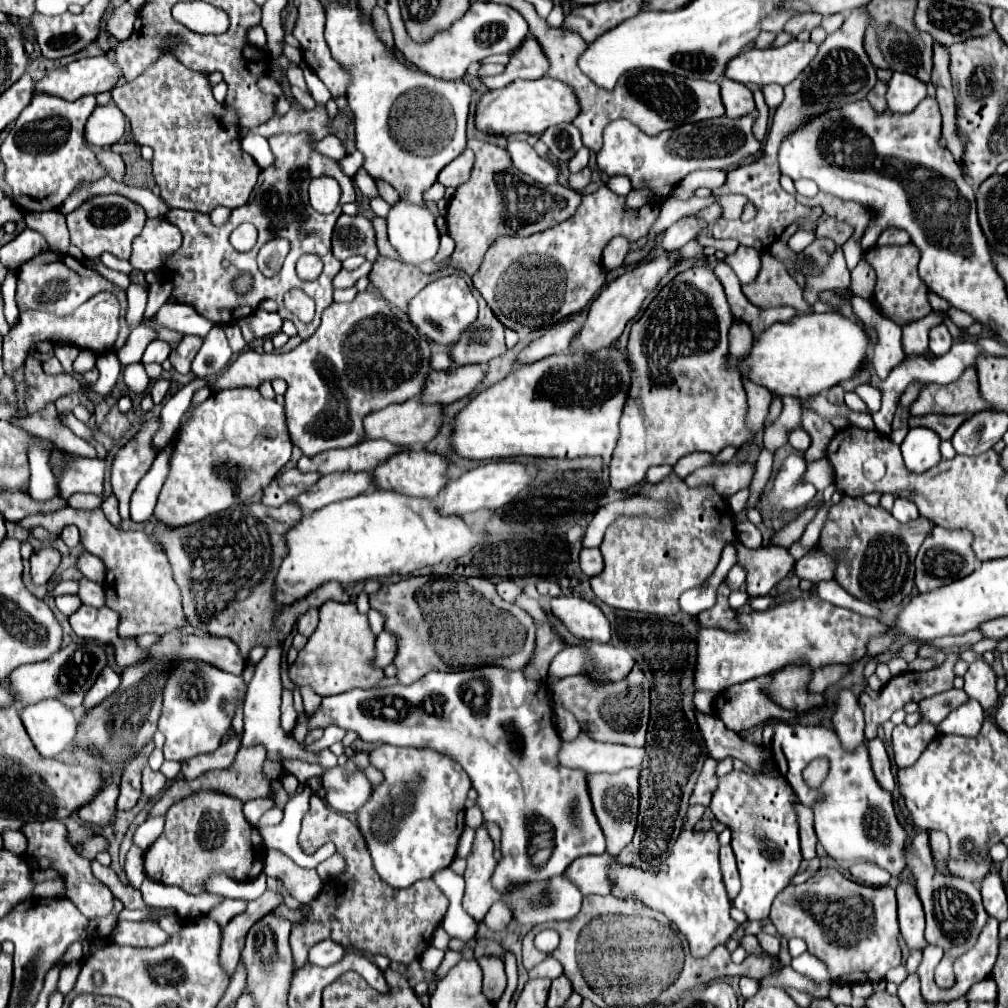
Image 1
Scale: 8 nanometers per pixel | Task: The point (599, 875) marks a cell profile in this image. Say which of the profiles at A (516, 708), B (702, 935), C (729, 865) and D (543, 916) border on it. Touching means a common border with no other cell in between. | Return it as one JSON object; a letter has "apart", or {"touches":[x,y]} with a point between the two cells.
{"A":{"touches":[582,856]},"B":{"touches":[611,876]},"C":"apart","D":{"touches":[574,883]}}

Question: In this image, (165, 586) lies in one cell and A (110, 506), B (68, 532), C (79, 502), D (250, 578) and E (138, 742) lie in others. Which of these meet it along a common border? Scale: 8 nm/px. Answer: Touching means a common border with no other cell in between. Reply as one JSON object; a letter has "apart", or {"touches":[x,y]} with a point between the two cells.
{"A":{"touches":[107,518]},"B":{"touches":[76,527]},"C":{"touches":[83,510]},"D":{"touches":[172,574]},"E":{"touches":[172,628]}}

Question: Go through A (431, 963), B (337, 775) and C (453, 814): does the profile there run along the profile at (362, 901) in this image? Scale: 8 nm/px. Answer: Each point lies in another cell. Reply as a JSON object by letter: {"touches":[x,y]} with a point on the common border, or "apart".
{"A":{"touches":[423,951]},"B":{"touches":[333,808]},"C":{"touches":[375,869]}}

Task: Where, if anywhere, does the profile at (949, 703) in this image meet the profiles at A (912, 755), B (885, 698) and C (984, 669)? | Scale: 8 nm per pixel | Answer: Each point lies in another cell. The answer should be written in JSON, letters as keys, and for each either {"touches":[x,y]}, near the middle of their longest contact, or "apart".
{"A":{"touches":[930,722]},"B":{"touches":[935,694]},"C":{"touches":[966,693]}}

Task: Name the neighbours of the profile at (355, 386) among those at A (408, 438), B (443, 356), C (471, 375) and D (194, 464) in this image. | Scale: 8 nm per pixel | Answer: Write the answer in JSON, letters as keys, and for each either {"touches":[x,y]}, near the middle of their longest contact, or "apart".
{"A":{"touches":[383,408]},"B":{"touches":[430,358]},"C":{"touches":[426,382]},"D":{"touches":[236,388]}}

